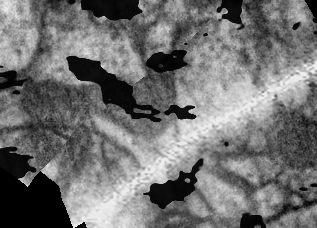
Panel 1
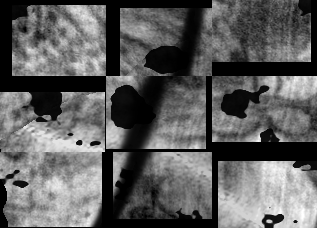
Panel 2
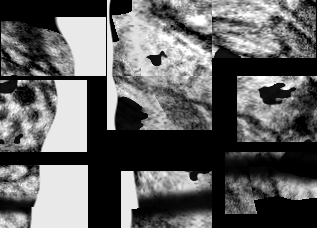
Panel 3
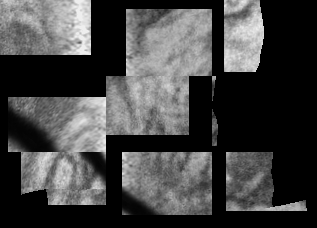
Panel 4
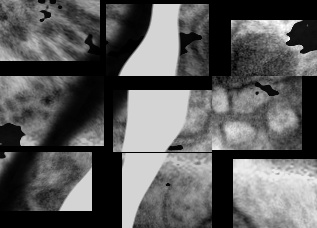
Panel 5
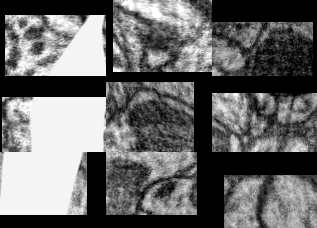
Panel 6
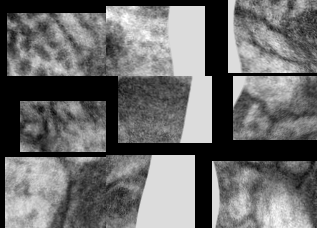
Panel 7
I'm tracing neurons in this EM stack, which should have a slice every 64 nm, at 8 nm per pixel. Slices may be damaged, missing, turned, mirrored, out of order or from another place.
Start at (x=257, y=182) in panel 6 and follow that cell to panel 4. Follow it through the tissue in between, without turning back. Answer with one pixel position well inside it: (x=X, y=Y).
(x=171, y=93)

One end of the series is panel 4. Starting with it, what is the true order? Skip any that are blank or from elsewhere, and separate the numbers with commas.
4, 5, 2, 6, 7, 3, 1

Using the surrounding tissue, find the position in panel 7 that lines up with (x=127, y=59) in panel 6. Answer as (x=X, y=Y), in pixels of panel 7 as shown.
(x=95, y=64)

